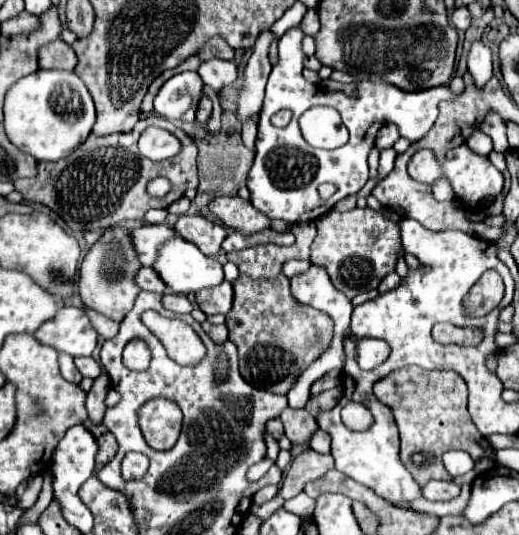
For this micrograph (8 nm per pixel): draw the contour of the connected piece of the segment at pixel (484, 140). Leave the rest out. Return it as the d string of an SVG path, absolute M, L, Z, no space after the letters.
M474 131L474 135L466 139L466 145L478 155L488 155L492 151L492 139L484 131Z

